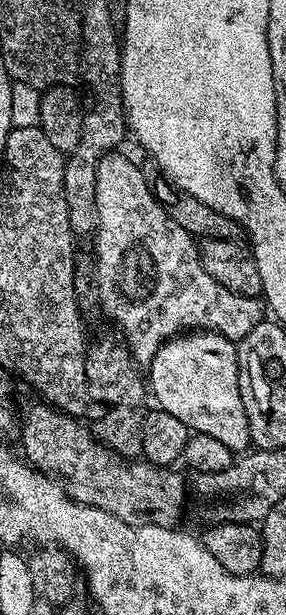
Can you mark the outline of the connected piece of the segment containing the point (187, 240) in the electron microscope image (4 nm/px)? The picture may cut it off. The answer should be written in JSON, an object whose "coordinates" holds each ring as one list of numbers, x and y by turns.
{"coordinates":[[113,150,107,152,98,162,98,186,96,187,96,231,94,233,94,241,96,240,96,265,92,268,92,280,96,283,96,300,100,303,100,308,120,327,123,343,128,345,130,354,135,358,136,363,141,366,147,366,152,363,154,354,158,354,158,350,163,346,165,340,172,339,173,336,179,336,187,333,189,330,207,330,222,334,227,340,238,342,242,338,246,338,246,334,250,334,250,330,254,330,254,326,258,326,266,319,266,308,259,299,239,296,230,290,226,290,226,286,222,286,218,282,214,282,214,278,210,278,210,274,206,274,206,270,200,261,200,250,198,247,197,237,190,235,186,230,182,230,182,226,178,226,178,222,174,222,174,218,170,218,170,214,166,214,166,210,162,210,162,206,156,200,156,195,152,193,152,185,149,177,144,177,140,173,140,168,128,156,123,156,123,151]]}

